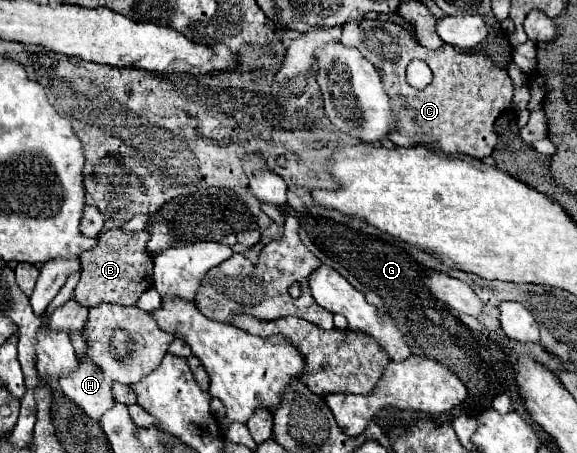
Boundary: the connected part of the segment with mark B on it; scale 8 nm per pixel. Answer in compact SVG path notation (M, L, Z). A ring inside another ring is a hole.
M109 229L101 233L97 247L81 255L81 279L75 287L75 299L85 307L99 303L133 305L153 285L153 257L145 247L147 241L147 231Z

